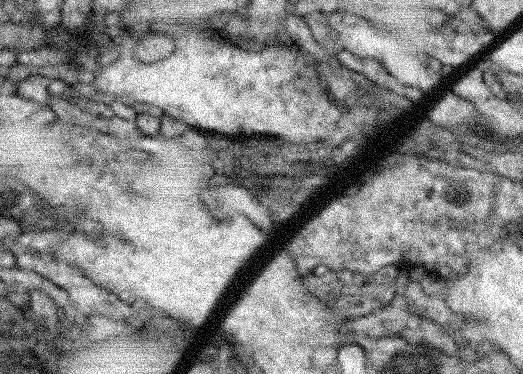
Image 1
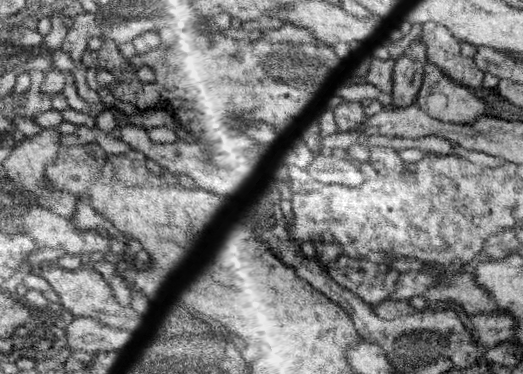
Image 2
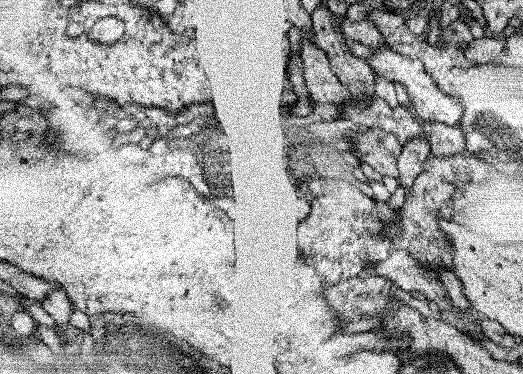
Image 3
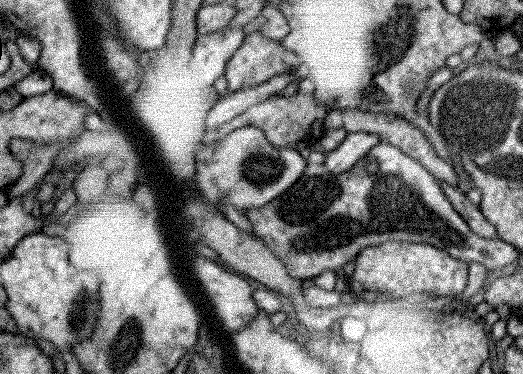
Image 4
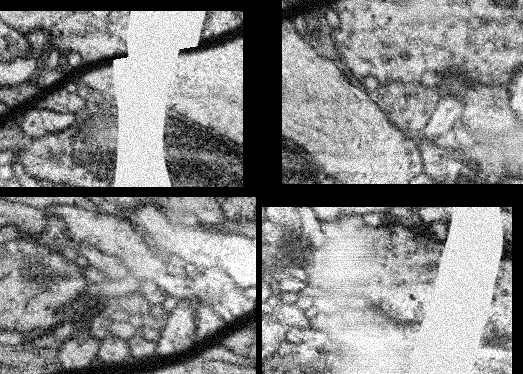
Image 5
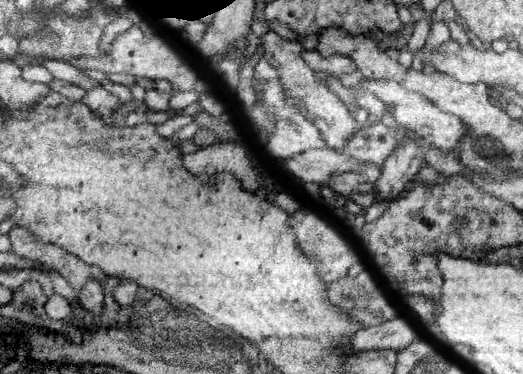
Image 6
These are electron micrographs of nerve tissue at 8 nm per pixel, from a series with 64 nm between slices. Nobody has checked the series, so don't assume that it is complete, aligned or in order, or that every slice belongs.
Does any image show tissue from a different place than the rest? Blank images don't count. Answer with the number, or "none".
4

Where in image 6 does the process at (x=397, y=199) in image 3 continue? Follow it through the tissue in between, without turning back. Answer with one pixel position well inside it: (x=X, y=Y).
(x=374, y=213)

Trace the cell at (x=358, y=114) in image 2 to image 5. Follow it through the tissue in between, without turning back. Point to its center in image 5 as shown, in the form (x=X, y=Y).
(x=112, y=348)

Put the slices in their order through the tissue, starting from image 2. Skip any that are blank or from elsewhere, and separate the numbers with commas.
2, 5, 1, 6, 3

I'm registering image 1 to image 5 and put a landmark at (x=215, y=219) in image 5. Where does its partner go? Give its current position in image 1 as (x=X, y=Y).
(x=466, y=15)

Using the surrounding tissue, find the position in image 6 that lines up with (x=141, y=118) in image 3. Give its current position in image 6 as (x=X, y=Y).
(x=192, y=105)

